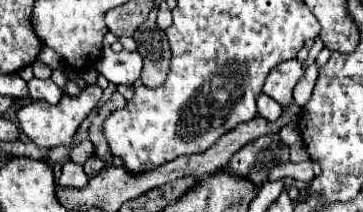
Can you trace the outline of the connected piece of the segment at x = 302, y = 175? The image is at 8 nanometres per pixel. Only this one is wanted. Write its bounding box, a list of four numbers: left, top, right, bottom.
[267,161,313,183]

